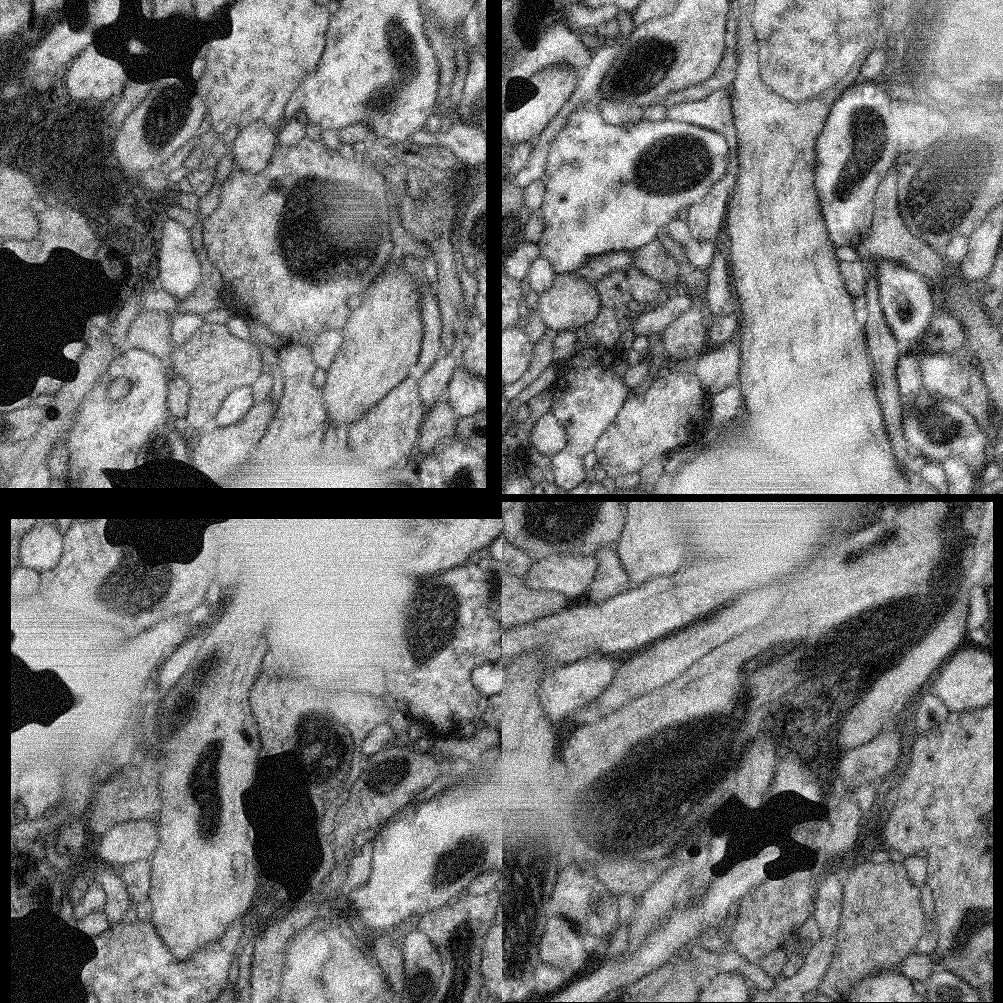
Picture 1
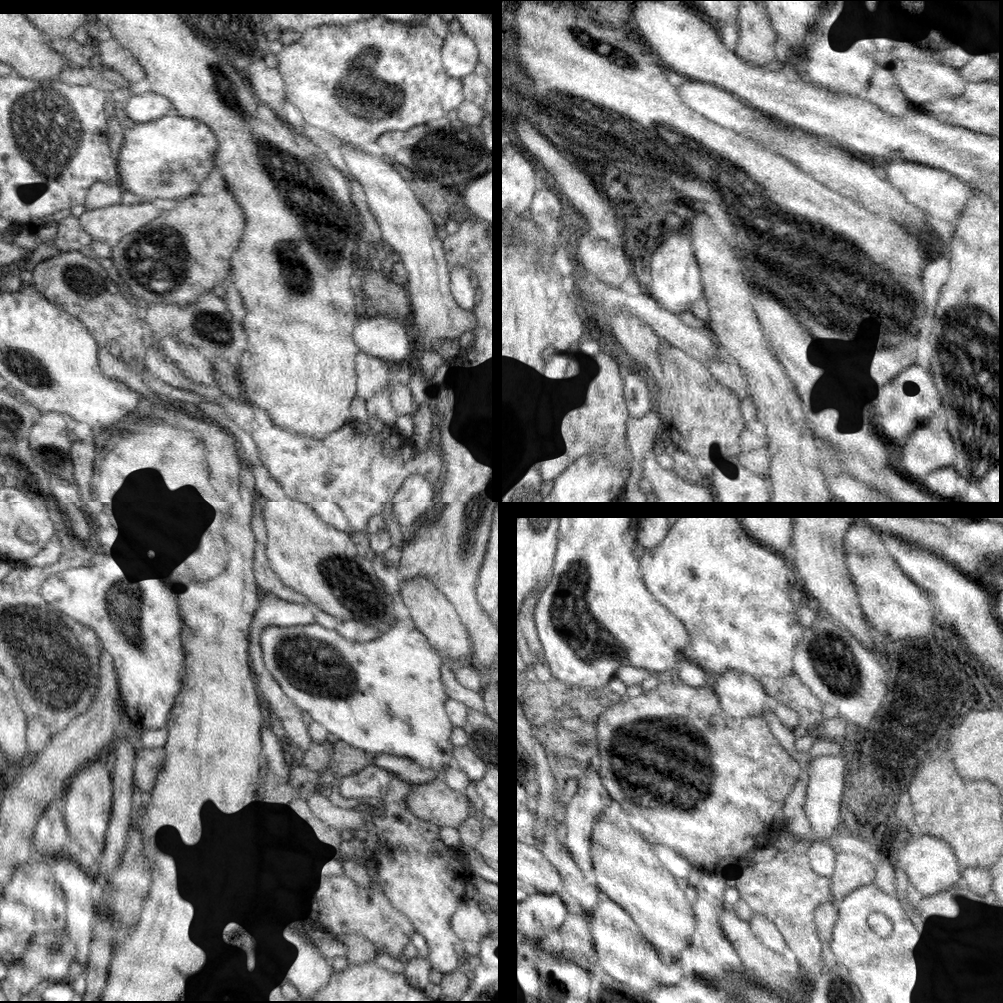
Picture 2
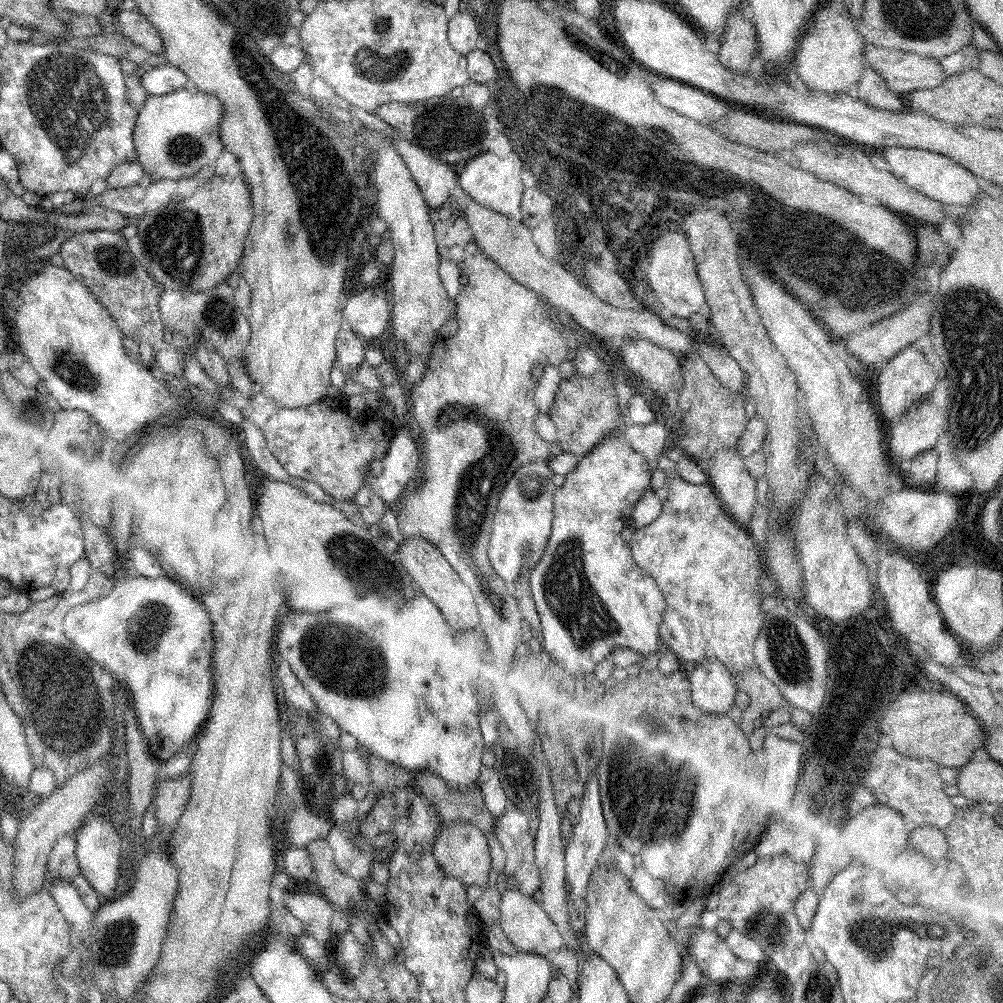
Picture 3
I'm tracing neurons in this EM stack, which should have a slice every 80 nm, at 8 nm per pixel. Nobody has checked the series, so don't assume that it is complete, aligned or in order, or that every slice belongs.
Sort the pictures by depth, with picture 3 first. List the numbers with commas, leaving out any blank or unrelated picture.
3, 2, 1

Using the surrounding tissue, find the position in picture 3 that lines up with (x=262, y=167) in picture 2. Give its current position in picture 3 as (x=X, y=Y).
(x=277, y=136)

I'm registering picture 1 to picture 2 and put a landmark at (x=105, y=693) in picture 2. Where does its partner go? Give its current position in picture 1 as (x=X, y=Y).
(x=890, y=218)

